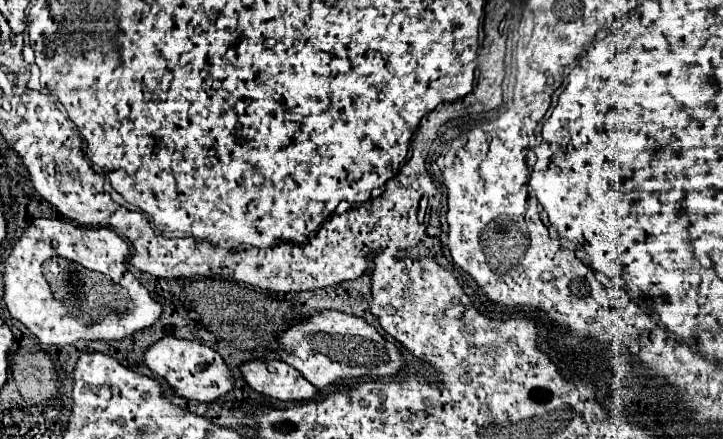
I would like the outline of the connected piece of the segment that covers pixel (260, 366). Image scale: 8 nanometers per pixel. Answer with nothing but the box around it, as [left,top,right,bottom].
[242,361,320,401]

